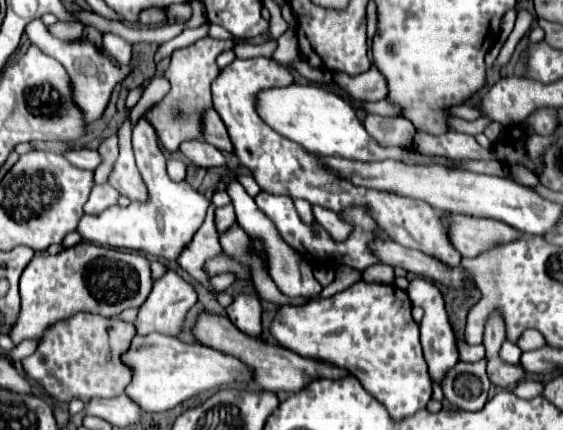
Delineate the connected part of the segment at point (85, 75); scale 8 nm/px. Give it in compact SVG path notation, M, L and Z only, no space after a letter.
M37 18L37 20L31 20L31 22L27 24L27 28L25 28L27 36L29 36L29 30L31 30L31 42L37 44L43 52L47 50L49 56L55 56L55 58L65 66L65 70L67 70L69 76L71 76L75 102L83 108L83 112L87 114L87 120L89 120L89 122L95 122L95 120L103 114L103 110L105 110L105 106L107 106L107 102L109 102L109 96L111 96L113 88L125 78L125 74L123 74L119 68L115 68L105 56L101 56L101 54L95 50L95 46L91 46L87 40L75 40L75 42L65 42L65 40L63 40L63 42L61 42L59 38L51 36L51 34L47 32L45 24L43 24L39 18Z

